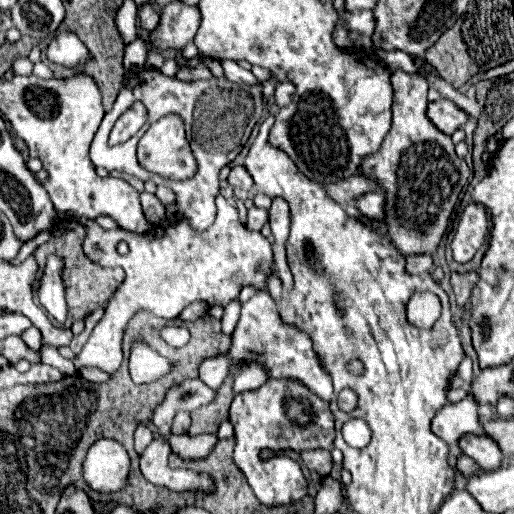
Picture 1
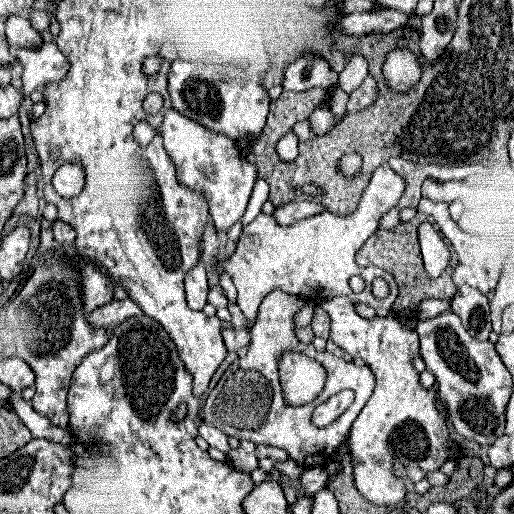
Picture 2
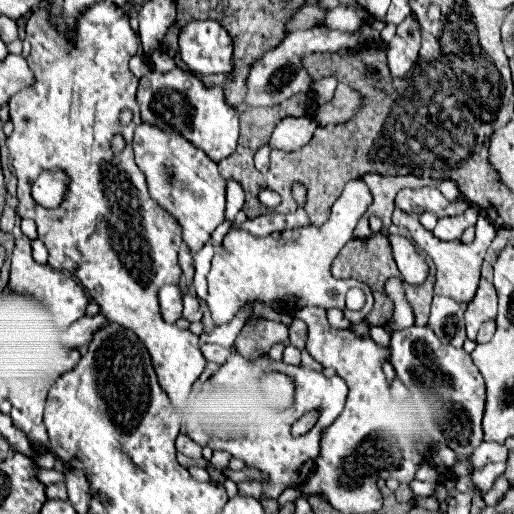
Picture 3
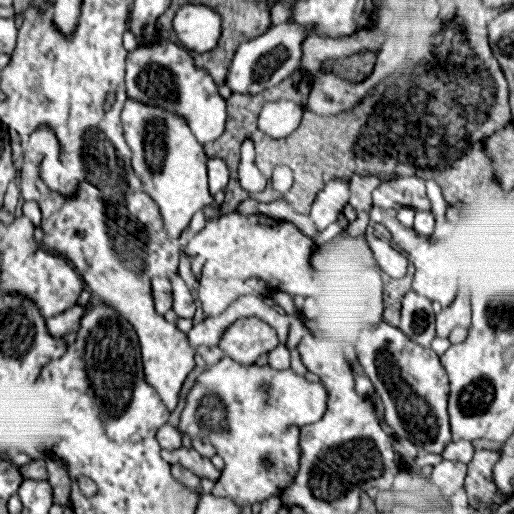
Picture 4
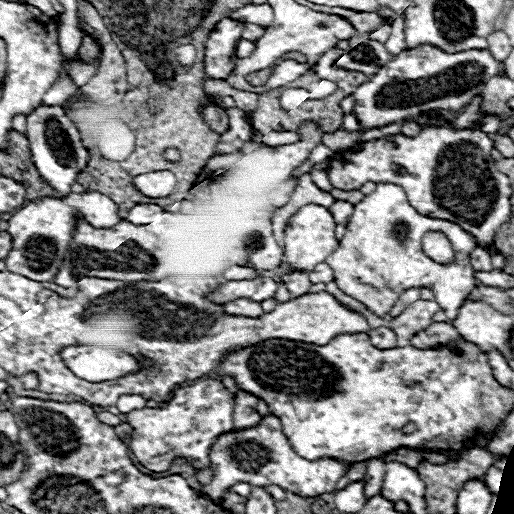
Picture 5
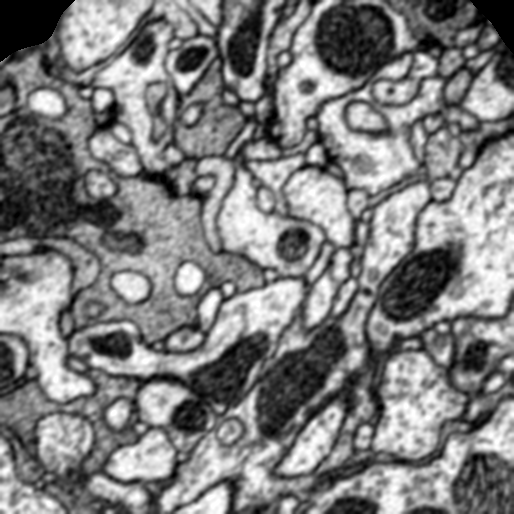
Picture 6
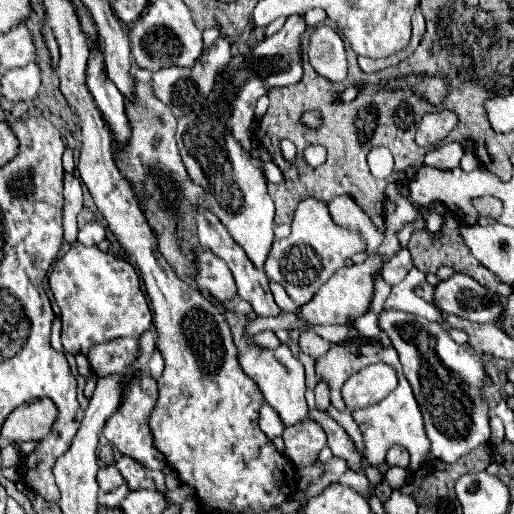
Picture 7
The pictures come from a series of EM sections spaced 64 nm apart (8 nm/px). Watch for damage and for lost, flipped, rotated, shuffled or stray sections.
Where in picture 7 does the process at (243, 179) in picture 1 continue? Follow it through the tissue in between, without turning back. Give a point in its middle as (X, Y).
(312, 344)

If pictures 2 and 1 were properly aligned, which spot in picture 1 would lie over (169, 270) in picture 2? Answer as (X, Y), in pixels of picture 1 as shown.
(310, 237)

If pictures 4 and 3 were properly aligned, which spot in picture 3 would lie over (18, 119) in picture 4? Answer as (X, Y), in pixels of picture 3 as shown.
(31, 152)

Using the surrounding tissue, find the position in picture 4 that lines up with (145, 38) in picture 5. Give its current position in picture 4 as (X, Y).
(385, 118)

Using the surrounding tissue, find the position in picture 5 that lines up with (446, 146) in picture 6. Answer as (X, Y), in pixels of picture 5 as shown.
(420, 319)

